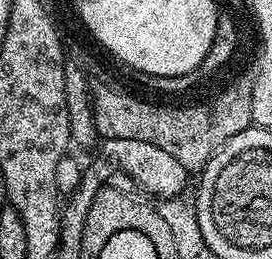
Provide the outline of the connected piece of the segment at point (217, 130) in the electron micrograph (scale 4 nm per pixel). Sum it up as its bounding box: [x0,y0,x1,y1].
[94,82,252,172]

